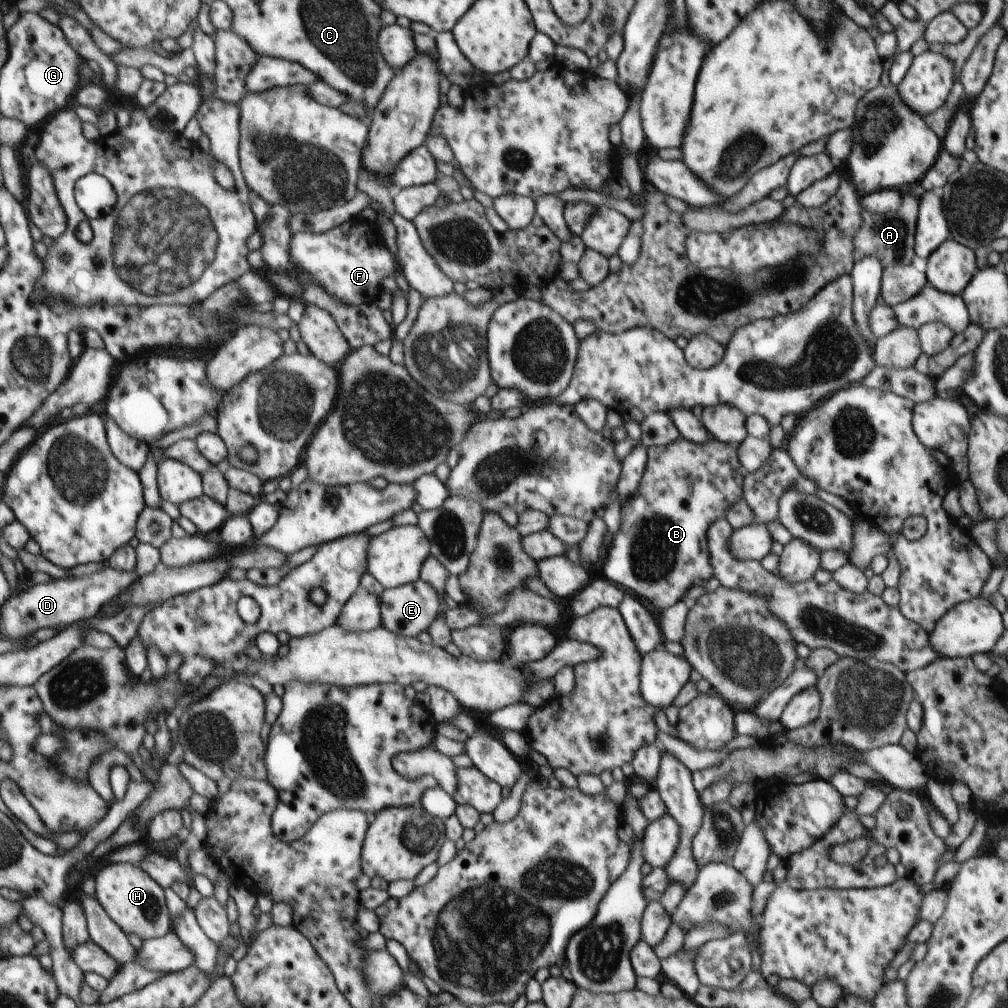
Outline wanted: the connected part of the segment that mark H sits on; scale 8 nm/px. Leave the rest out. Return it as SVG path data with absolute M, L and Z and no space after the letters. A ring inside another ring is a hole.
M108 862L102 864L93 874L96 879L95 897L108 916L126 934L134 934L145 941L163 937L172 930L164 888L154 882L154 879L138 865Z

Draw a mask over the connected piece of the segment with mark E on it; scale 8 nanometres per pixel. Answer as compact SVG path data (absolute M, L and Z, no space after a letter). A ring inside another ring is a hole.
M422 579L396 588L385 589L379 596L382 626L390 632L405 637L416 637L420 632L428 631L439 615L438 593Z

